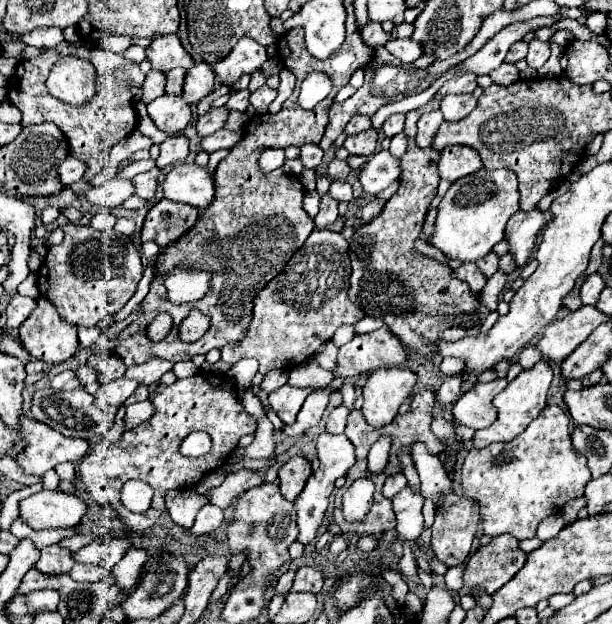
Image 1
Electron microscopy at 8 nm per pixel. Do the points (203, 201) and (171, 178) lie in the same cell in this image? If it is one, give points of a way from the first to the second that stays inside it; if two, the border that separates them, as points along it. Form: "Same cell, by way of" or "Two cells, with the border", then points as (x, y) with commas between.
Same cell, by way of (187, 193)

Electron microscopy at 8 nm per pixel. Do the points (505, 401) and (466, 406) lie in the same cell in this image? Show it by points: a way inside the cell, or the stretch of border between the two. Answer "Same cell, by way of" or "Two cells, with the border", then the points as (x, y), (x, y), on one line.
Two cells, with the border (476, 431), (487, 428), (496, 421), (497, 410), (492, 400), (500, 392), (503, 392), (509, 383)

